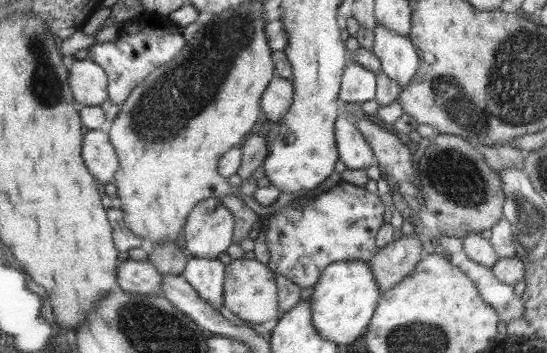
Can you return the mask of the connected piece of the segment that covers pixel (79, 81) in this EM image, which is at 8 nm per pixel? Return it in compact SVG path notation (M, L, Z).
M73 58L69 67L69 86L73 99L82 107L100 107L108 97L107 75L90 60Z

